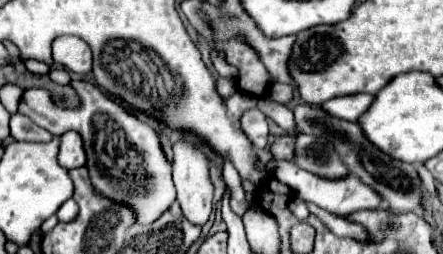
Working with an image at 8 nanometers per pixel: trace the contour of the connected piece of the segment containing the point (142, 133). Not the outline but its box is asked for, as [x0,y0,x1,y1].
[18,81,176,225]

